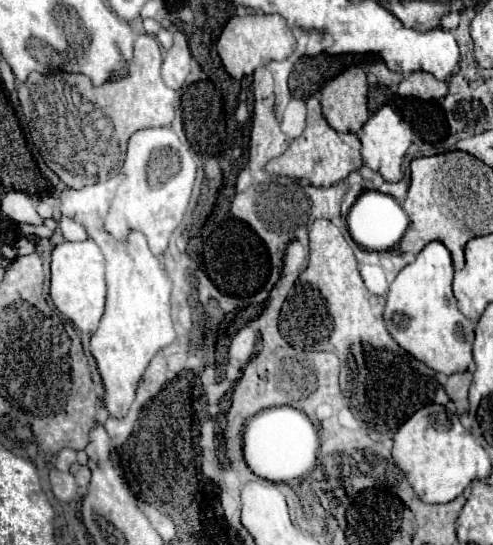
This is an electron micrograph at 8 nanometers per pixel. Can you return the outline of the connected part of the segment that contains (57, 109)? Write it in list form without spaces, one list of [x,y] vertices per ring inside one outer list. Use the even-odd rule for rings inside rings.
[[[139,35],[135,41],[135,55],[131,63],[131,75],[101,87],[93,87],[89,77],[75,73],[31,73],[19,87],[19,101],[29,123],[29,133],[37,151],[47,167],[51,167],[59,179],[71,189],[83,189],[101,179],[107,179],[113,169],[119,169],[125,159],[129,137],[145,127],[169,127],[173,121],[175,91],[161,79],[161,49],[153,35]]]

